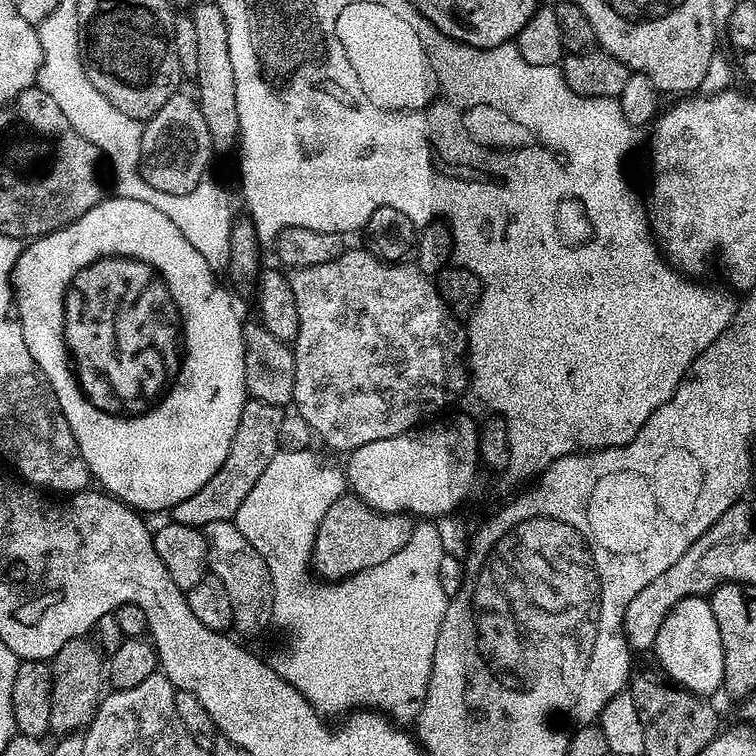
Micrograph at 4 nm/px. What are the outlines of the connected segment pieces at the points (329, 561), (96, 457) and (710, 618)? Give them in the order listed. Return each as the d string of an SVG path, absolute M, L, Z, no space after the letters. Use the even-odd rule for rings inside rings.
M340 494L335 497L332 505L325 507L320 513L320 527L312 537L312 567L321 581L335 582L347 576L357 576L362 570L370 570L374 566L384 564L390 558L399 556L402 546L410 542L414 527L413 517L407 514L385 514L375 512L370 506L357 500L351 494Z
M113 195L111 199L101 199L99 204L86 210L82 218L70 222L65 228L35 237L29 243L32 245L21 251L12 269L14 312L22 326L22 334L26 334L26 346L50 382L58 398L58 406L62 406L62 414L66 414L66 422L70 422L78 450L95 483L97 480L103 491L129 508L149 514L160 512L163 508L164 511L171 510L178 502L190 498L190 494L198 494L198 490L202 490L202 486L206 486L206 482L218 474L222 462L226 462L226 454L230 454L230 442L234 442L234 430L238 430L246 399L244 324L232 305L231 294L216 281L217 273L208 265L206 258L202 258L202 254L198 254L198 250L194 250L194 246L182 238L182 230L178 230L178 226L174 226L174 222L170 222L162 210L154 210L154 206L134 198Z
M691 596L674 610L662 622L654 653L660 659L663 675L671 683L688 689L696 696L712 698L721 691L724 683L724 655L722 654L722 634L718 634L718 622L714 622L714 610L711 603L703 596Z

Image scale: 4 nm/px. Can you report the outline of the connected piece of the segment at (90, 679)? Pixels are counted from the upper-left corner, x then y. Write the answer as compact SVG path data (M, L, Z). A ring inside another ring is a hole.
M91 639L68 640L62 650L53 656L52 701L50 702L50 729L56 734L76 734L92 723L100 707L100 683L106 680L106 664L102 653ZM101 659L101 660L100 660Z

